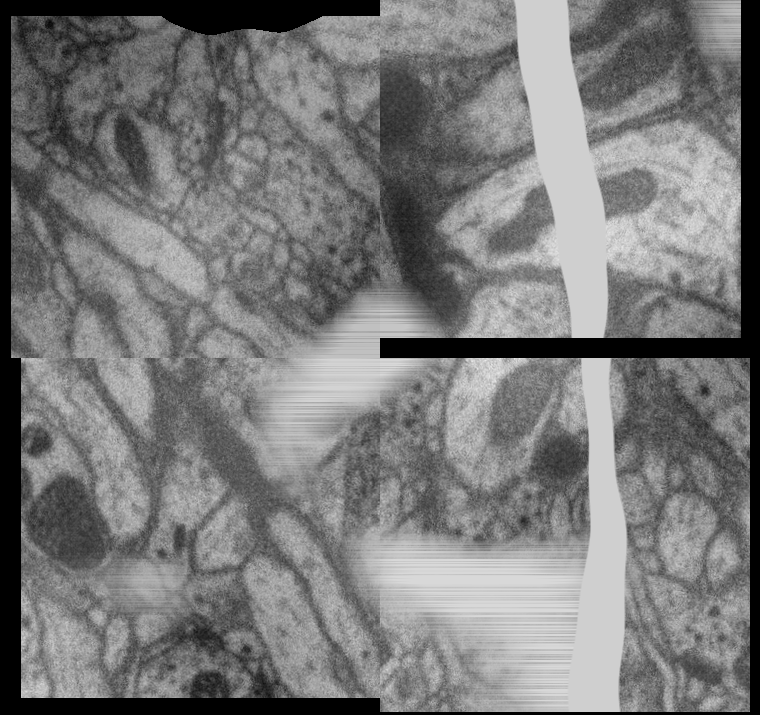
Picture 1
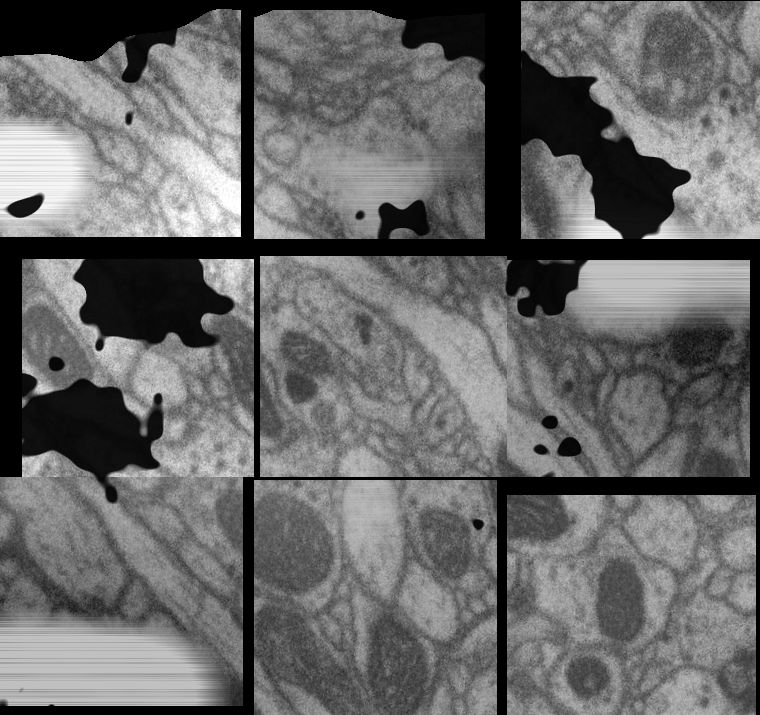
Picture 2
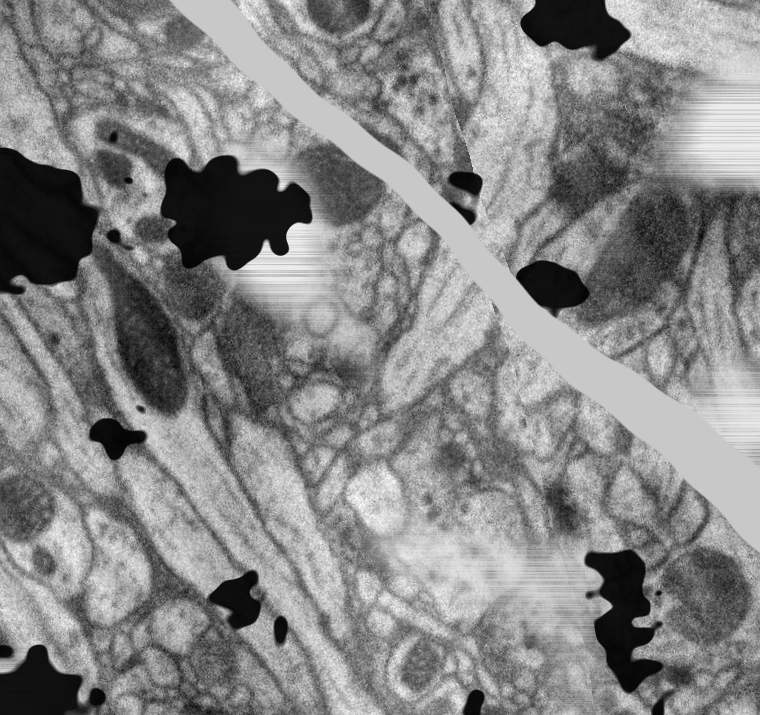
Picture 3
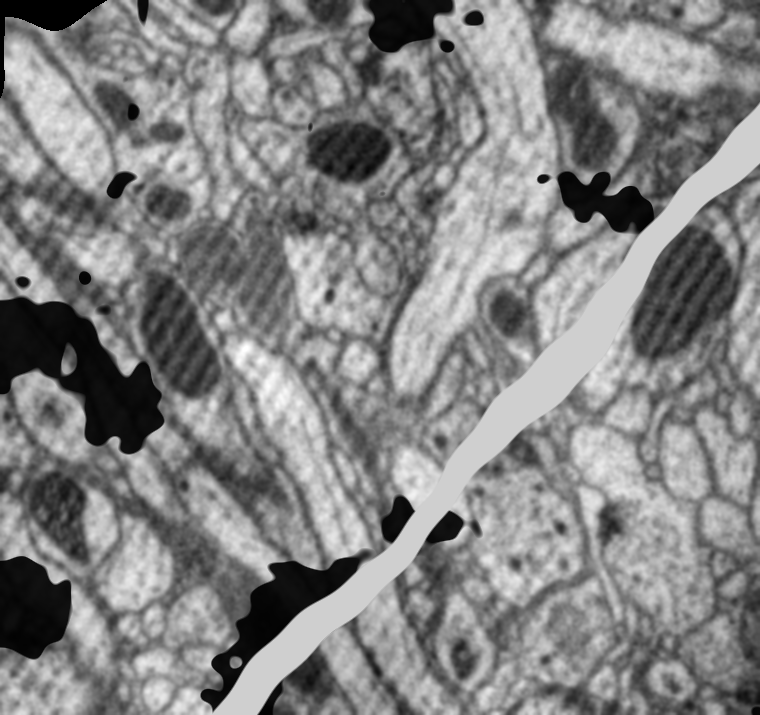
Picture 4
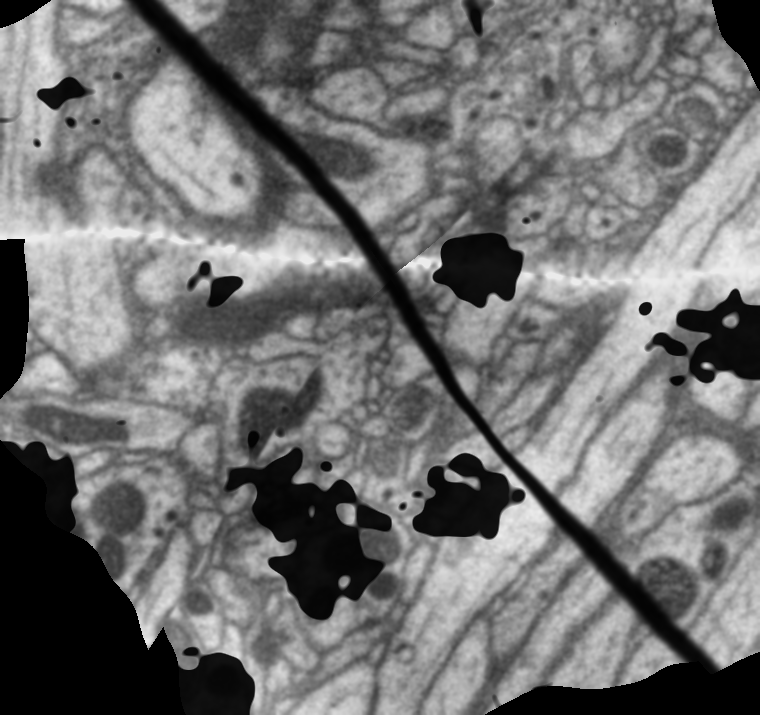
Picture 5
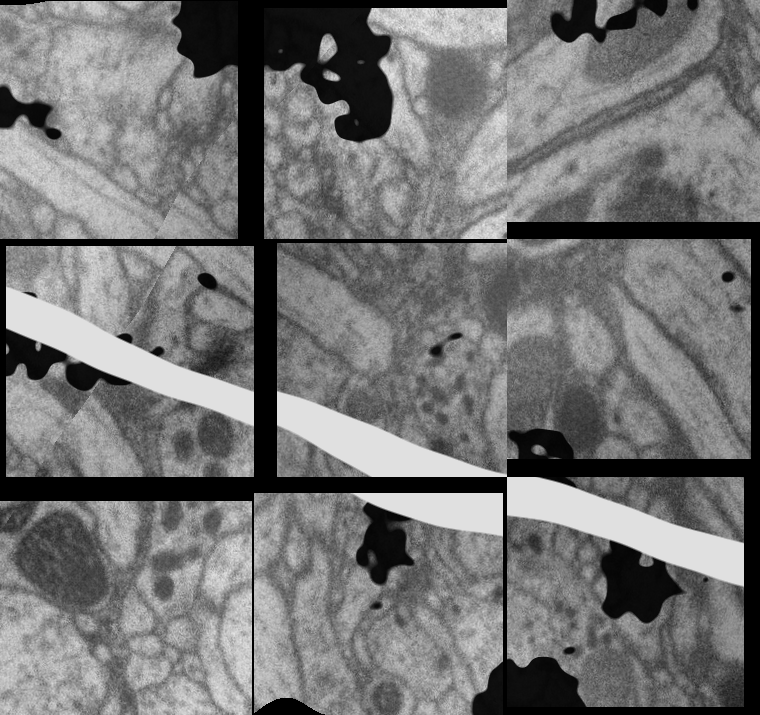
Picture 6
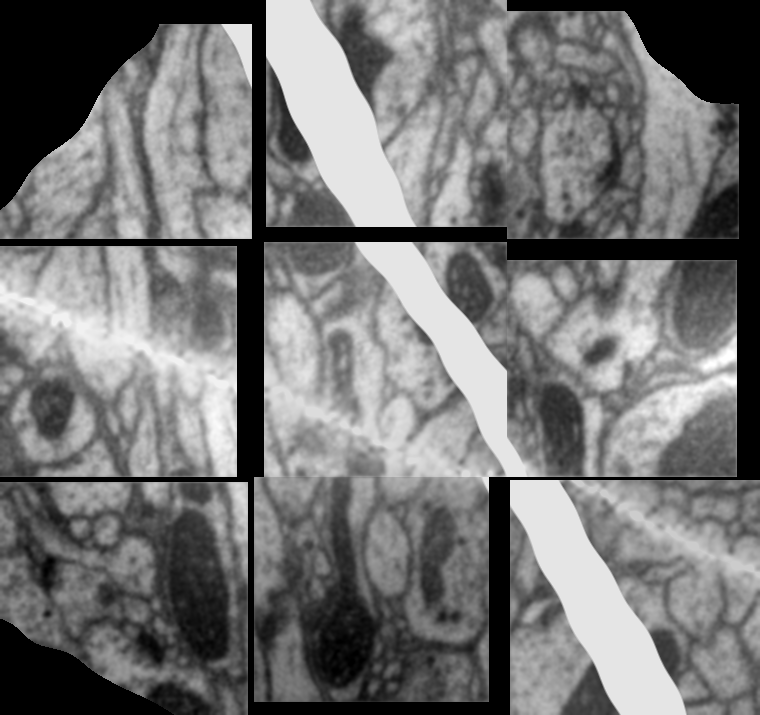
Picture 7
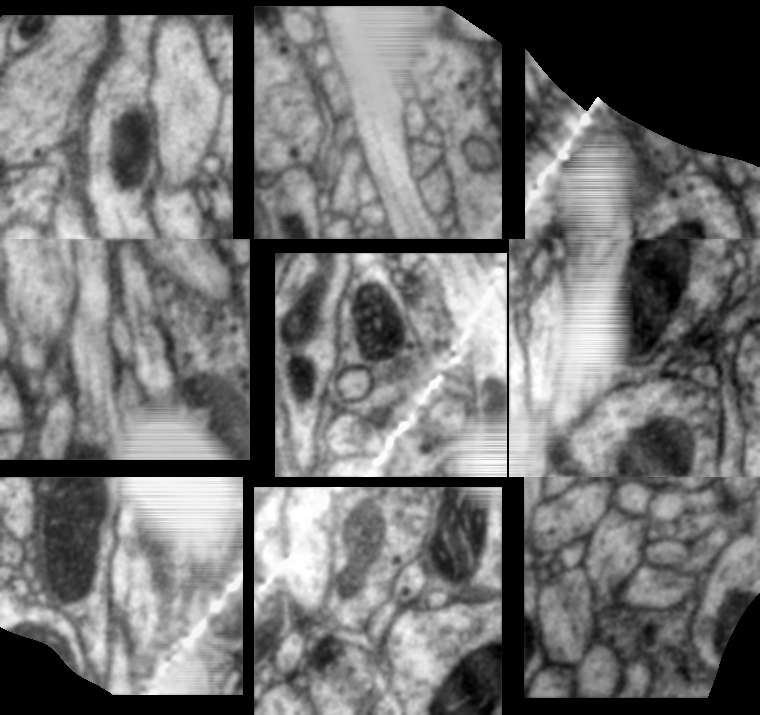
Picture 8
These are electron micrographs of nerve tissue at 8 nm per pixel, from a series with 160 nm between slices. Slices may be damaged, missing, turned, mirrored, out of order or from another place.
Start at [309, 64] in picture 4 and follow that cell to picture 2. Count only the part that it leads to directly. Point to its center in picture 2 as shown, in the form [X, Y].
[277, 202]

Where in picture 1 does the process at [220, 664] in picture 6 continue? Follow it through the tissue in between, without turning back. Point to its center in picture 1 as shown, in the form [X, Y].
[243, 642]

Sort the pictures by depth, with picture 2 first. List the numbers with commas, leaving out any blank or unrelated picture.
2, 8, 7, 4, 3, 5, 1, 6

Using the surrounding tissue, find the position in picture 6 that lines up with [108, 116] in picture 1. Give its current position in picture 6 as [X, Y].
[98, 102]

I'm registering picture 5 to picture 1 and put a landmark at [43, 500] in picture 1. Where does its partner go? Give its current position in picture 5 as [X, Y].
[710, 552]

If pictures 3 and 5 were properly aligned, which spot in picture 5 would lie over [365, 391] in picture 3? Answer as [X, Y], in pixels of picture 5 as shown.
[425, 308]

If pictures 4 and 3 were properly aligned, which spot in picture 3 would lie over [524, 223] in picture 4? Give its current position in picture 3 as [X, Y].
[525, 197]

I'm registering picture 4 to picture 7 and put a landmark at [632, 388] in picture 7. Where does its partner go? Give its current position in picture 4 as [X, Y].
[559, 243]

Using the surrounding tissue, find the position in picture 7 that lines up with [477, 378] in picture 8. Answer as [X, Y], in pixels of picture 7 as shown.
[531, 378]

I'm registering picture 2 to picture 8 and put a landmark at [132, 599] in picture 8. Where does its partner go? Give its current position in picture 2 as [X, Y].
[314, 712]

